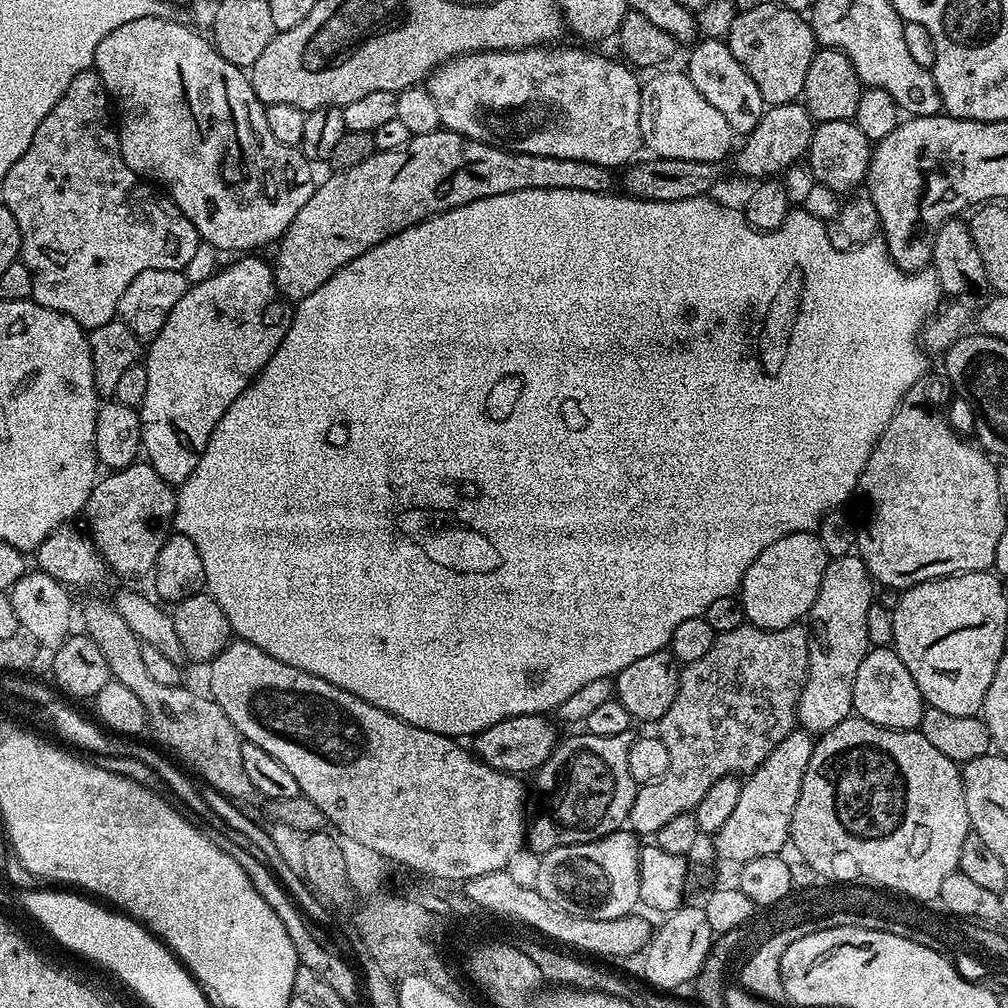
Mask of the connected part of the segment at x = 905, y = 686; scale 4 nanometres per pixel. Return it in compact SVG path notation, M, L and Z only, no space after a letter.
M869 647L862 658L862 666L858 666L858 675L854 677L853 713L883 728L916 730L925 707L924 695L918 690L910 670L906 670L902 658L898 658L896 649Z

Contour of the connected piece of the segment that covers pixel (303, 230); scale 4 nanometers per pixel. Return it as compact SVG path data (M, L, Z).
M441 130L412 136L408 144L389 152L375 151L359 166L333 171L331 175L329 180L317 183L310 202L294 214L294 222L290 222L275 249L276 289L285 301L298 302L314 294L322 282L354 258L366 254L366 250L378 246L378 242L451 208L514 190L611 193L614 172L598 166L598 162L508 152L457 132Z

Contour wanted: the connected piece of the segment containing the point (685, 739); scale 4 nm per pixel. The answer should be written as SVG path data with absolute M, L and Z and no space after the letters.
M745 622L738 630L719 633L714 646L710 646L710 651L703 658L698 658L698 662L683 665L678 694L674 694L674 702L670 702L670 710L666 710L666 714L662 714L662 718L658 722L658 728L660 728L658 735L662 742L666 742L666 750L670 753L670 766L666 766L666 774L662 774L662 778L656 783L637 787L634 806L630 806L627 822L627 827L633 833L639 834L641 837L648 836L644 838L655 837L656 832L662 830L662 826L666 826L666 822L670 822L670 818L678 818L678 814L695 810L698 802L702 802L702 798L706 798L706 790L710 790L710 786L714 786L714 782L727 776L736 776L741 774L740 772L751 774L770 754L770 750L774 750L774 746L778 746L778 742L782 742L782 738L786 738L786 734L790 734L797 727L796 707L808 677L808 633L809 629L803 623L791 624L778 630L766 630L765 628L755 628L753 624Z

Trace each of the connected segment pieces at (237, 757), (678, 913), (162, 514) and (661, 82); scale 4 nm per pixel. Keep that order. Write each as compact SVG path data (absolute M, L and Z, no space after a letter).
M111 599L86 601L84 624L88 627L85 628L86 634L98 646L98 650L102 650L102 658L106 658L109 677L122 682L122 686L127 686L137 695L138 702L142 702L148 715L147 731L152 732L157 740L155 743L161 749L169 748L164 750L171 753L185 769L191 770L197 777L200 775L207 787L218 790L223 796L237 802L255 797L256 787L242 766L241 734L211 695L199 696L185 686L171 688L162 686L162 682L154 682L146 671L146 662L142 662L139 638L134 630L130 630L130 626L126 626L126 618L122 618Z
M681 906L671 913L665 919L668 921L653 931L652 939L642 953L643 979L657 990L676 990L672 988L680 988L683 984L691 985L710 954L712 945L708 943L708 935L711 934L711 926L703 907L688 907Z
M137 462L109 471L101 475L92 488L88 499L86 517L88 516L87 531L92 540L96 543L96 549L104 557L104 563L108 565L113 573L120 576L144 576L153 571L158 562L159 551L167 542L170 529L174 524L176 514L176 493L177 489L165 482L162 474L154 470L147 462Z
M660 70L649 80L643 81L640 89L640 106L639 106L639 130L640 137L645 149L651 151L651 155L655 157L679 158L686 161L710 161L719 163L724 157L729 157L733 151L734 133L732 127L726 121L721 113L714 106L710 106L710 102L706 102L706 98L702 98L702 94L698 94L694 82L690 82L687 71L680 72L664 72L668 70Z

